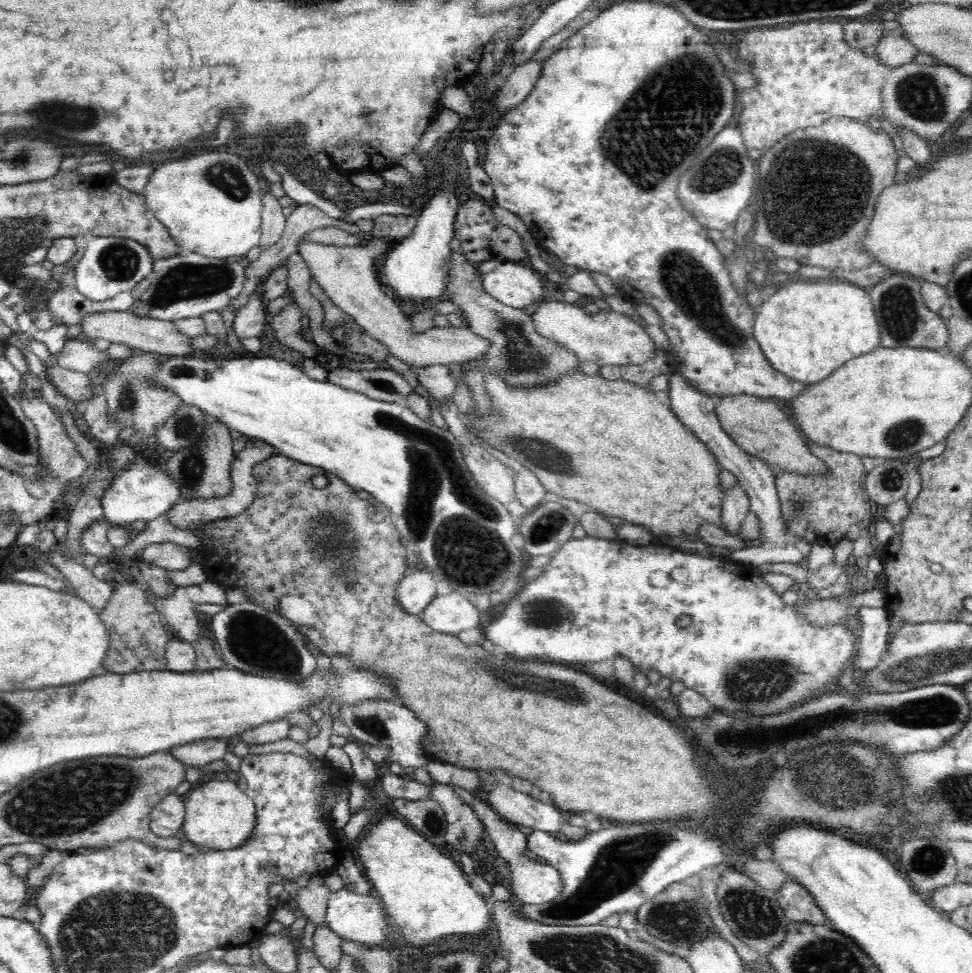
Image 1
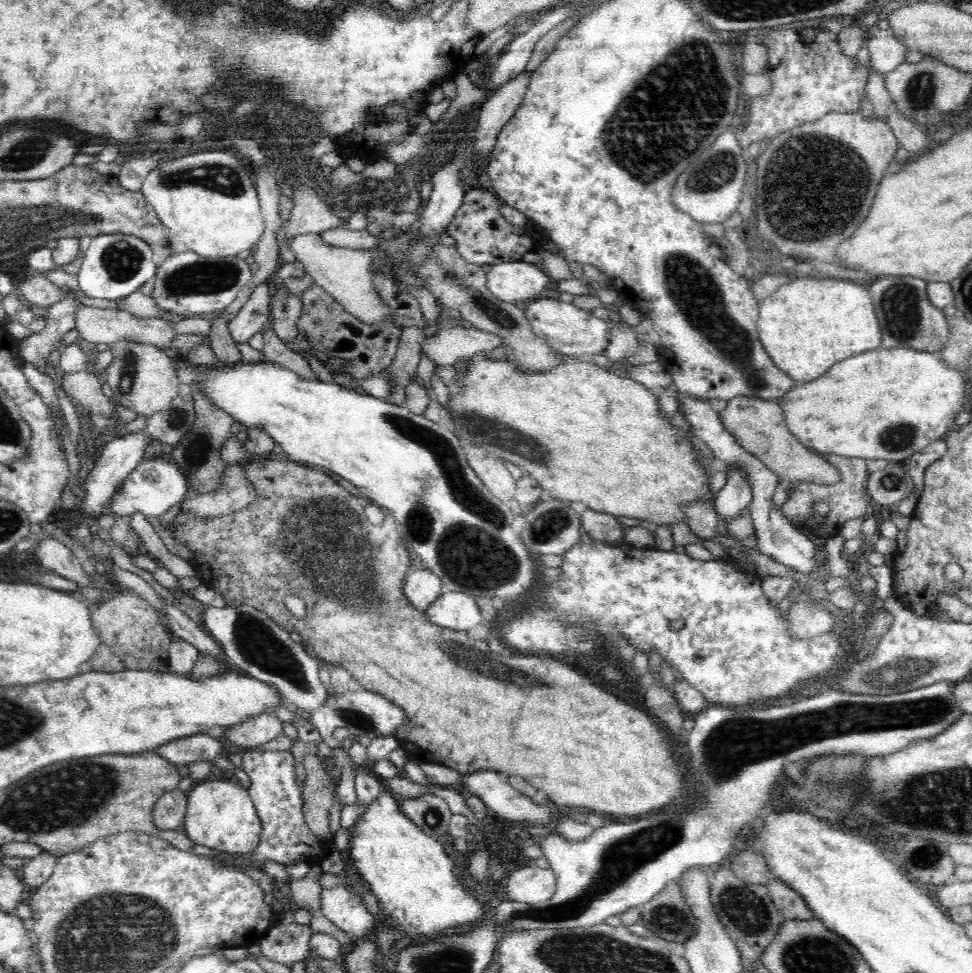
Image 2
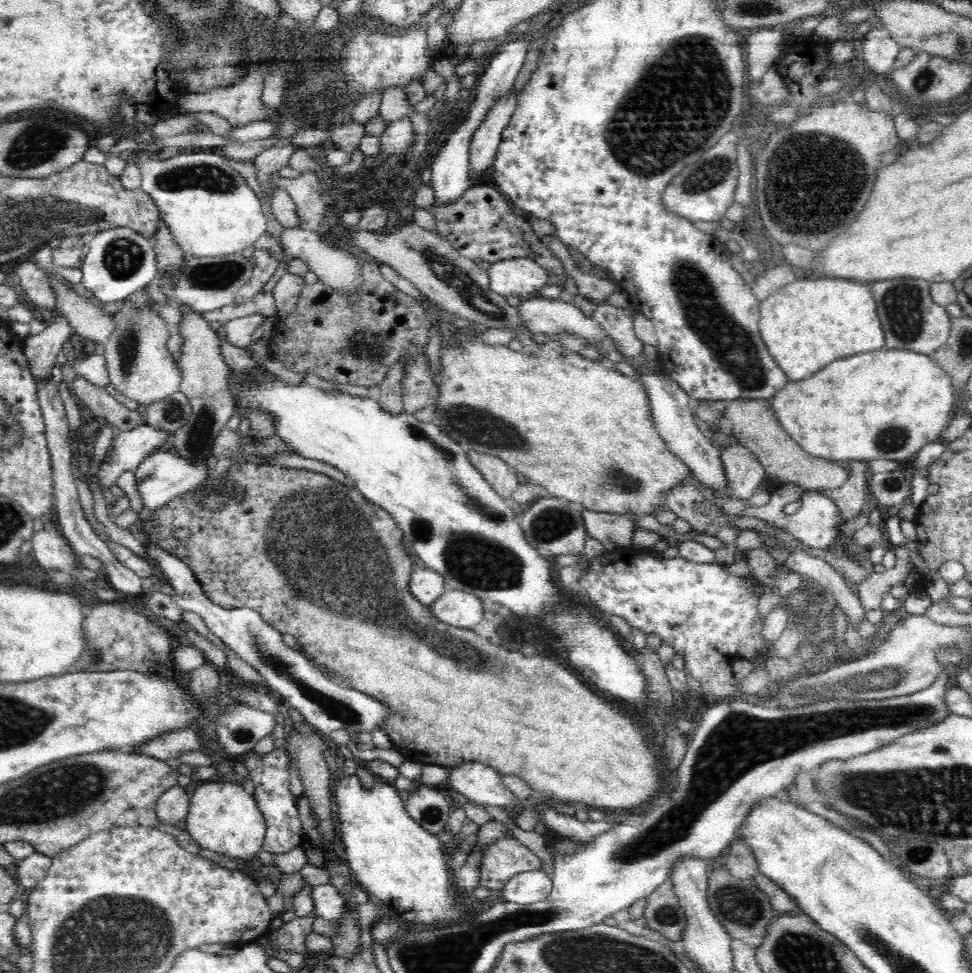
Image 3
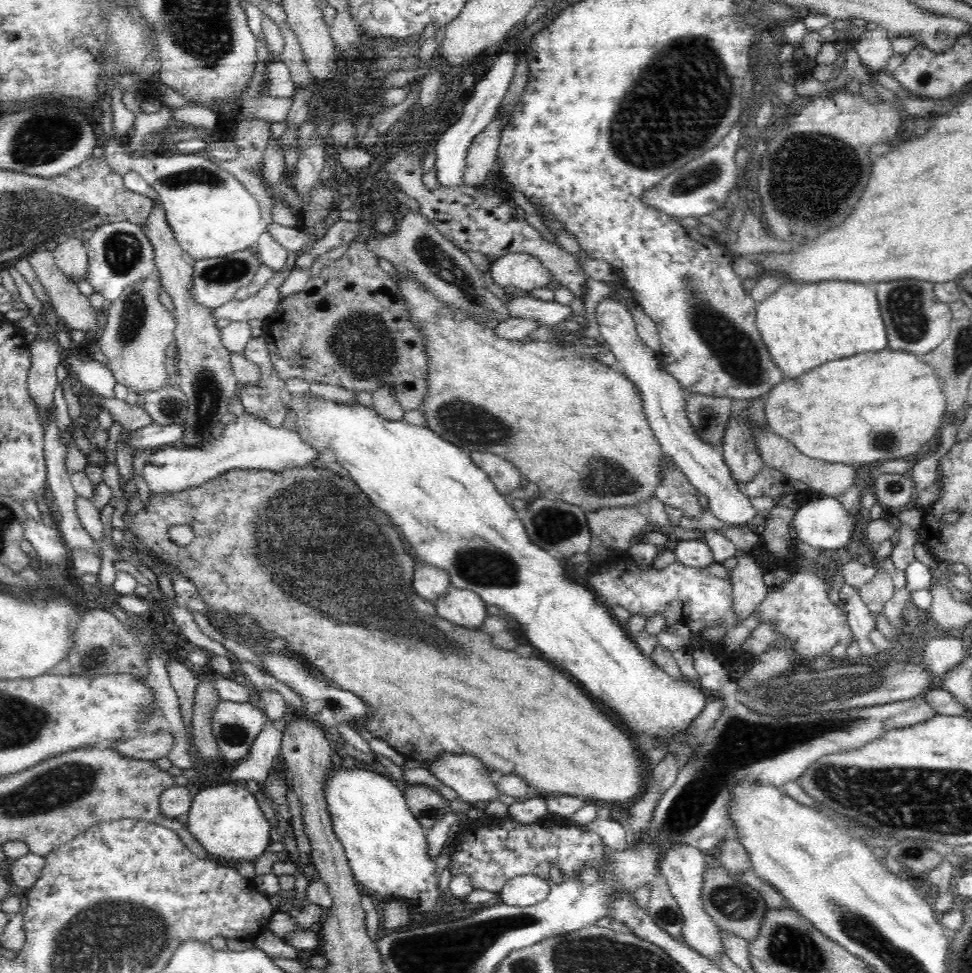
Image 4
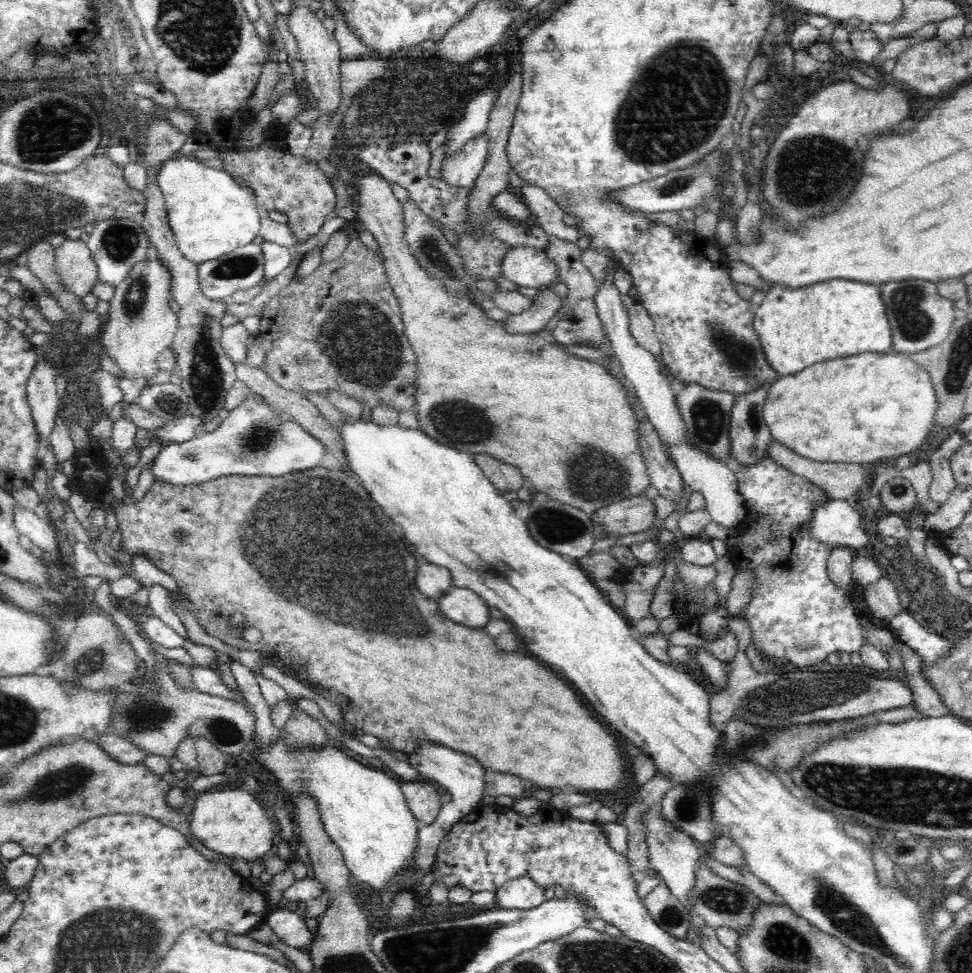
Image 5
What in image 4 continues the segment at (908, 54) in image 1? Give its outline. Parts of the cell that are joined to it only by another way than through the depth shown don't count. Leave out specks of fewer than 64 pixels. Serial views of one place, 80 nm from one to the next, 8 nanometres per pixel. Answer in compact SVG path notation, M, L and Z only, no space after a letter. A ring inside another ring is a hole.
M880 26L863 32L855 44L855 50L863 66L873 74L885 71L888 60L894 54L887 30Z

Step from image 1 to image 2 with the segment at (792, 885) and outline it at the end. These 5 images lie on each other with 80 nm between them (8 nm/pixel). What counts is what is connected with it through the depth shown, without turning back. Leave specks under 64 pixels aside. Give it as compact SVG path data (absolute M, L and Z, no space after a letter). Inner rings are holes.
M777 879L767 883L765 886L768 888L771 900L776 905L776 908L780 910L785 920L814 919L814 913L808 907L804 898L801 898L800 894L797 894L796 890L793 890L788 884Z

